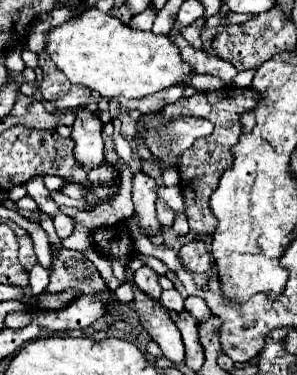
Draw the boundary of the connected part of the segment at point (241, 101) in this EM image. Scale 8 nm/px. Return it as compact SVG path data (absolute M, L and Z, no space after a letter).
M226 86L222 90L216 92L196 92L190 98L180 98L178 102L166 106L162 112L166 118L176 118L176 116L198 116L198 118L206 118L214 124L214 132L206 138L198 138L190 150L186 150L180 158L180 188L182 188L182 196L186 202L186 216L190 222L190 230L196 232L198 236L204 234L212 234L216 228L216 218L208 206L210 194L218 188L218 180L222 176L224 170L228 170L232 166L232 146L238 142L240 134L242 134L242 124L240 124L240 116L246 110L252 110L252 106L256 106L258 102L258 92L252 88L234 88L234 86Z

